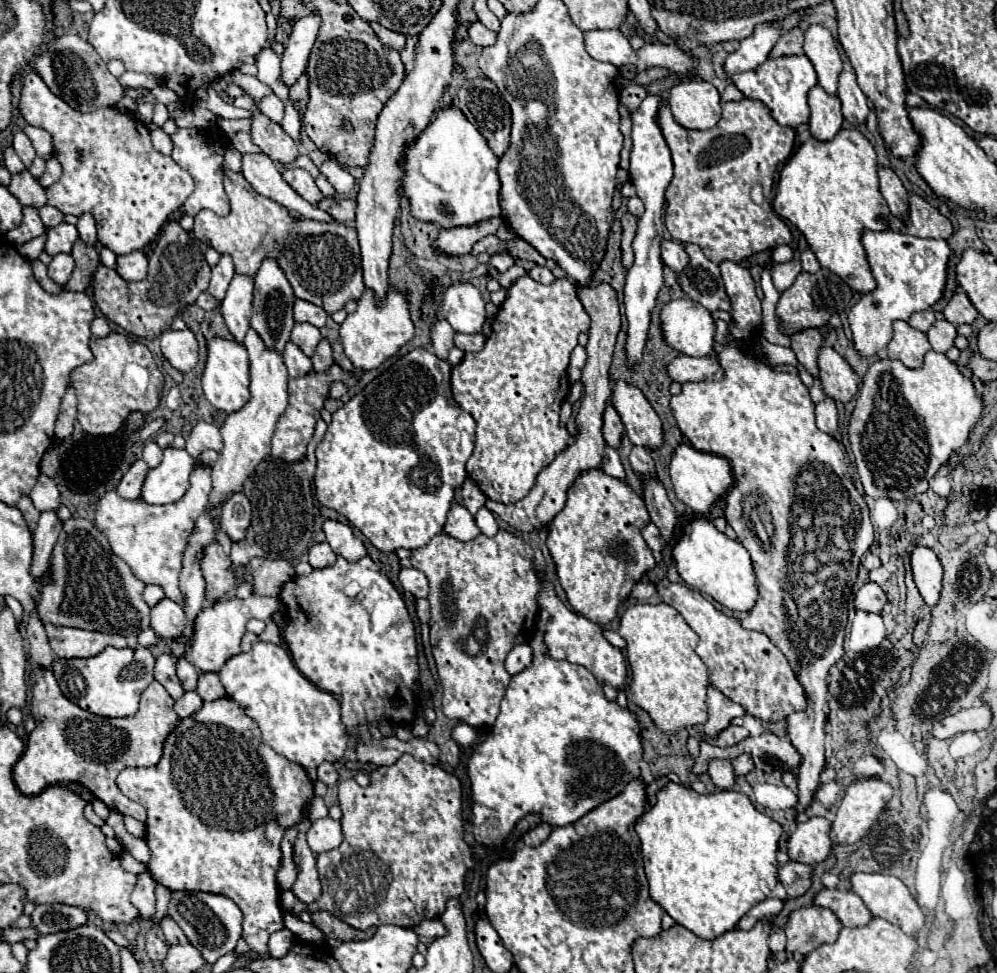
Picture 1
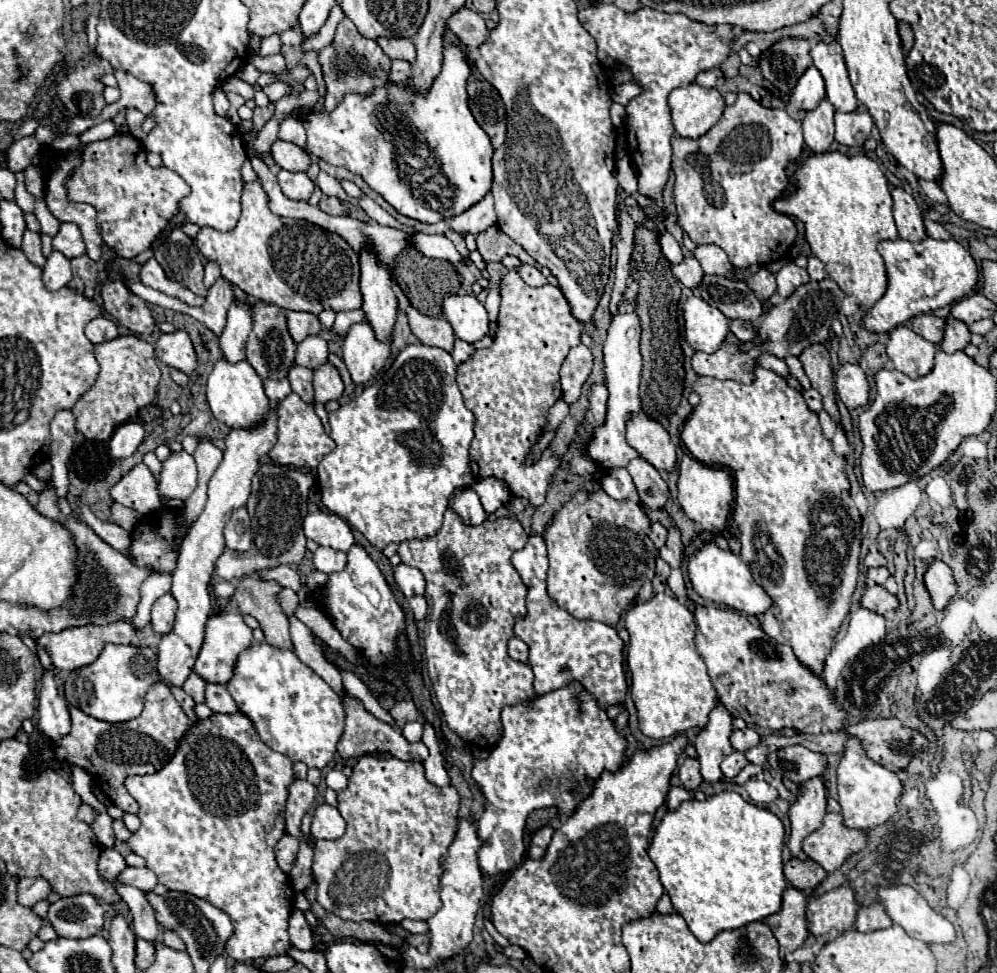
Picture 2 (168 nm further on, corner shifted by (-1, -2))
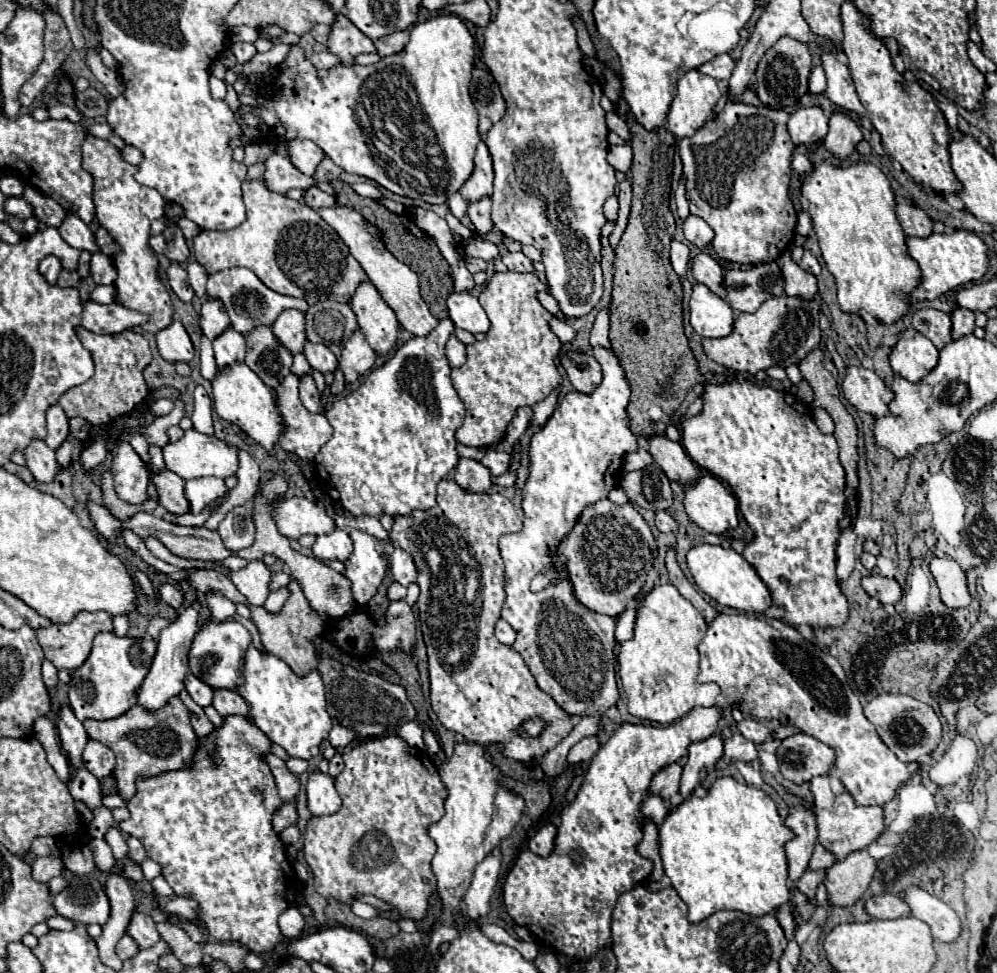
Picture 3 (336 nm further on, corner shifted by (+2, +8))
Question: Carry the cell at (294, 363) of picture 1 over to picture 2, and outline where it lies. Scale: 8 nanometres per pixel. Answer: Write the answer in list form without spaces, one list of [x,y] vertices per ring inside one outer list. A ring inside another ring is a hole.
[[[294,366],[288,374],[288,380],[292,384],[292,390],[306,402],[306,404],[314,404],[314,390],[312,390],[312,370],[310,368],[302,368],[302,366]]]

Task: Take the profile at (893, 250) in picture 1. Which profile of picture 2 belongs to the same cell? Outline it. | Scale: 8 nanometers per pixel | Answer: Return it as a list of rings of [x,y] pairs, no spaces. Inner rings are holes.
[[[884,240],[878,244],[878,252],[886,262],[888,290],[862,320],[862,326],[872,332],[888,332],[908,318],[954,304],[978,284],[978,266],[970,252],[956,240]]]

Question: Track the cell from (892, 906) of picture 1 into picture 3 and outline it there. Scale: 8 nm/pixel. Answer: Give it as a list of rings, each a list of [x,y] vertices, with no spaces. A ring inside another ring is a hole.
[[[909,886],[901,892],[901,900],[911,908],[911,916],[929,924],[935,940],[953,942],[961,934],[957,914],[939,898],[927,894],[919,886]]]

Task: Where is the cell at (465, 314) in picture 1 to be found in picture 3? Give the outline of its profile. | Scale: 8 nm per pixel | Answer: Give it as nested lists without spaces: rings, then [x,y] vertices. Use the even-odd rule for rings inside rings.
[[[451,292],[447,298],[449,318],[457,328],[463,328],[471,334],[487,332],[489,320],[485,310],[481,308],[479,300],[469,292]]]

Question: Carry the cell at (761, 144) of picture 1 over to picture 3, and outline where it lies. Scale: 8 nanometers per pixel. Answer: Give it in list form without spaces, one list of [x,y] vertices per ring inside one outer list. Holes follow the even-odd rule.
[[[729,100],[723,112],[713,114],[693,136],[677,140],[687,186],[687,202],[693,216],[703,218],[715,232],[715,254],[727,262],[765,264],[773,262],[790,246],[796,234],[797,212],[789,200],[791,154],[795,144],[787,132],[789,112],[769,106],[751,106]]]

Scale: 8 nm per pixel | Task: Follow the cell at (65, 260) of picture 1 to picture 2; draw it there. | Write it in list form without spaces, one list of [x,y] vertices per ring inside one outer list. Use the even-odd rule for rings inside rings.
[[[52,252],[44,266],[44,286],[48,290],[60,290],[72,280],[70,260],[62,252]]]

